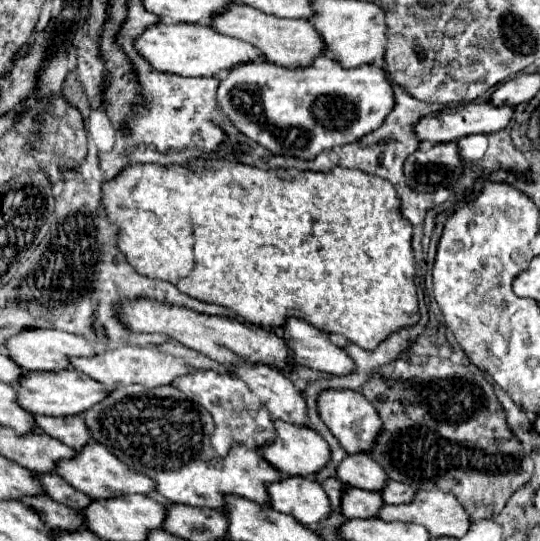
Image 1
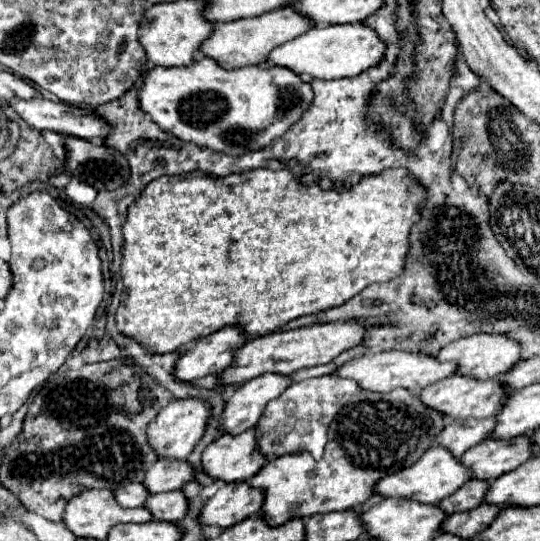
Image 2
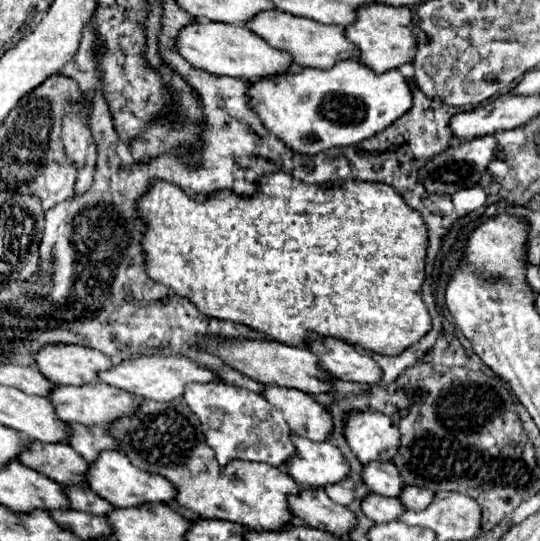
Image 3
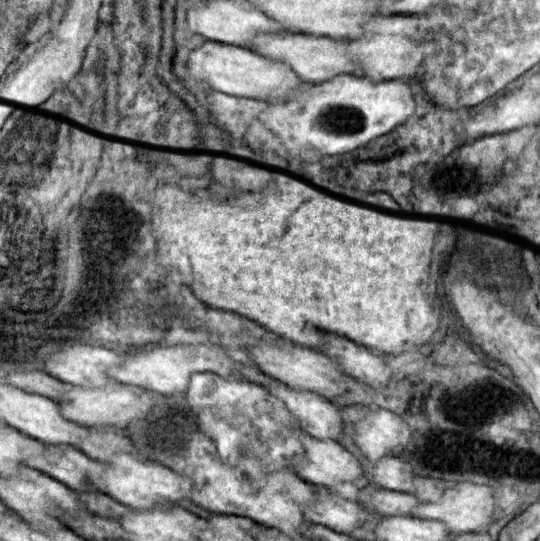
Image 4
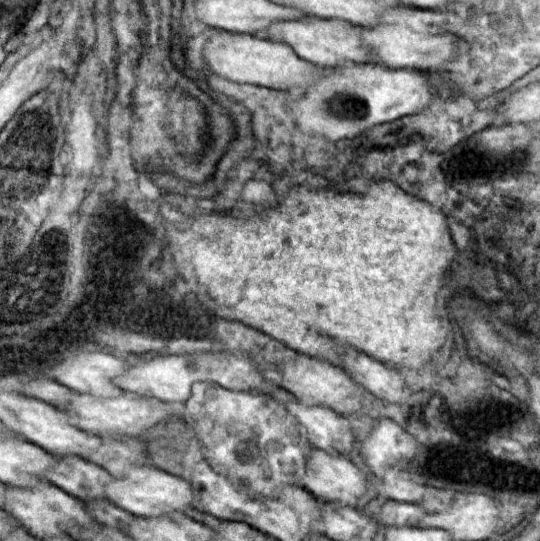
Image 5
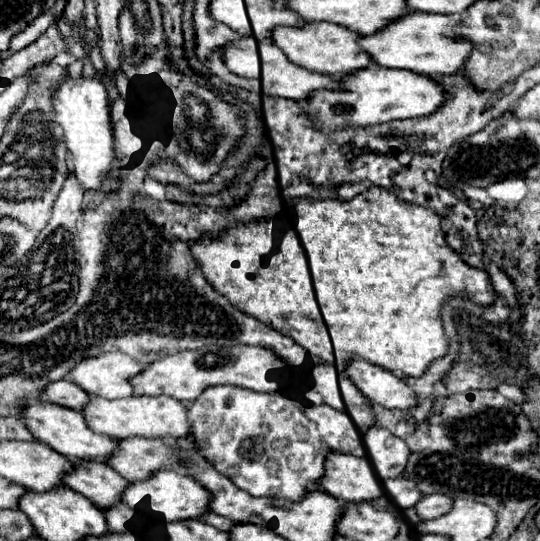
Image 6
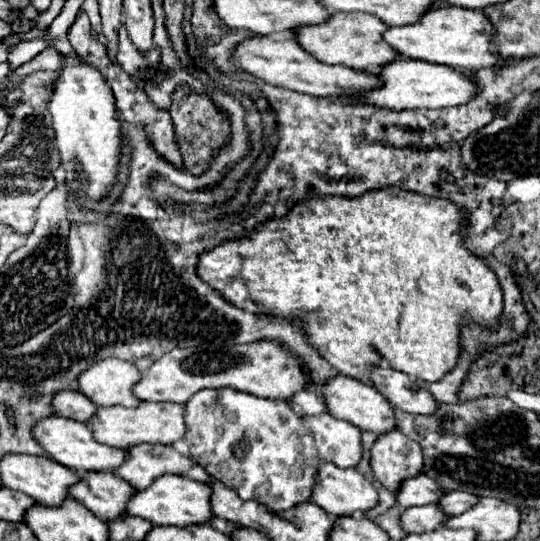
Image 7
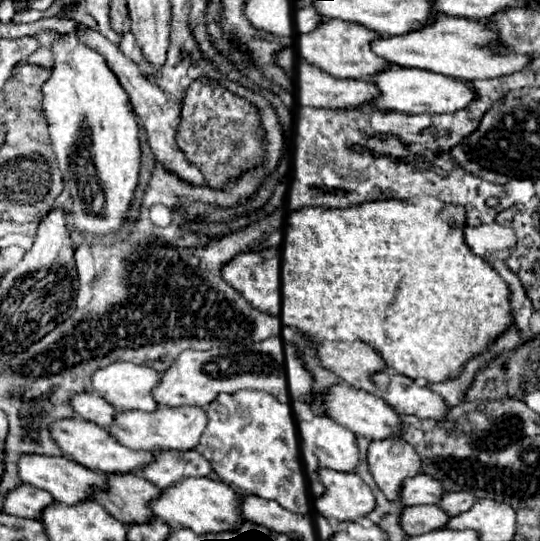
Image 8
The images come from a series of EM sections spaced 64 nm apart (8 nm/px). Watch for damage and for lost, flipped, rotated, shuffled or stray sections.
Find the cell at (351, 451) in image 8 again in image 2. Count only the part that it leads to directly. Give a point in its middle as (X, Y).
(244, 410)

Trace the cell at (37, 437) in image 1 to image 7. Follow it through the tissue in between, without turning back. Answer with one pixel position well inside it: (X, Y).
(106, 495)

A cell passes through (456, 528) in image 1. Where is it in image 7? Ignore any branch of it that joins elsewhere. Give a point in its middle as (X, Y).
(497, 523)

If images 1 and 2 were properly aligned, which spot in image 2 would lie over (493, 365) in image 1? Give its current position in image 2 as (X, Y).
(46, 365)

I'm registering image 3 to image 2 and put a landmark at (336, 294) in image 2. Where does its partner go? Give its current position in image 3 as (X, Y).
(201, 296)

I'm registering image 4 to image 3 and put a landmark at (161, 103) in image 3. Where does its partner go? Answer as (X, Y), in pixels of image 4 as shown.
(156, 120)

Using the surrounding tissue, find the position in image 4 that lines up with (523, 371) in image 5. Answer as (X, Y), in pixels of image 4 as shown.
(526, 359)

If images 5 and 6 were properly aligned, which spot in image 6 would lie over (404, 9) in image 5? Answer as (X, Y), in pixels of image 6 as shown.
(395, 12)

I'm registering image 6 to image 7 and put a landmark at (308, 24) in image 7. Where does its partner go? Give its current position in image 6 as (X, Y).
(296, 33)

